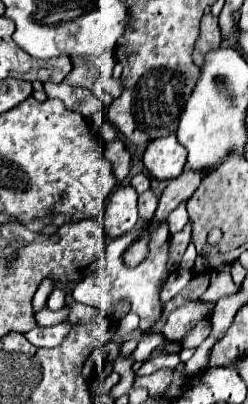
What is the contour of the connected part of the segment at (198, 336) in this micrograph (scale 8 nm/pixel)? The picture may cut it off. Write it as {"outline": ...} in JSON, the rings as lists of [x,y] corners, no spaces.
{"outline":[[[204,319],[198,322],[181,340],[182,348],[197,348],[208,337],[211,328],[212,324],[210,319]]]}

